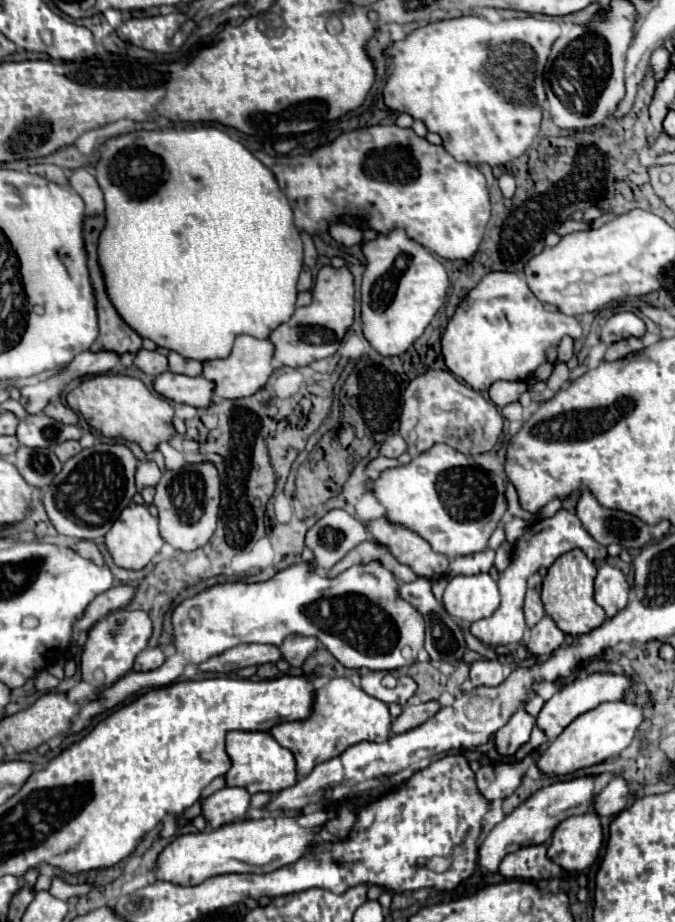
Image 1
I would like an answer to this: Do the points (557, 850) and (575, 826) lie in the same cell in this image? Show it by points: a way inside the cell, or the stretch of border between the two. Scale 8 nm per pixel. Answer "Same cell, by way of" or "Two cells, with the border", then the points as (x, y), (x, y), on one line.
Same cell, by way of (556, 837), (562, 835)

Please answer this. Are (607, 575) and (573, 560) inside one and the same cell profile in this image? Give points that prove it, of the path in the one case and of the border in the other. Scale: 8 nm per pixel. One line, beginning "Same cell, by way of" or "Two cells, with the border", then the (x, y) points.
Two cells, with the border (598, 563), (597, 575), (595, 578), (594, 599), (596, 600), (596, 603), (598, 603), (598, 605), (600, 605), (600, 607), (604, 609), (607, 619)

